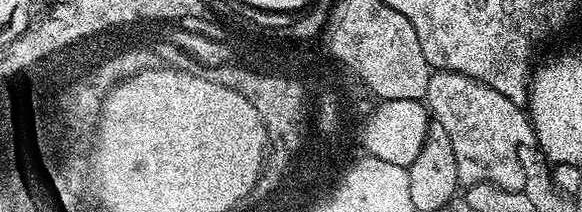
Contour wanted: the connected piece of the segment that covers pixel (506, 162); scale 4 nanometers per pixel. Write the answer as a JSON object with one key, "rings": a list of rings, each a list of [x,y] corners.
{"rings":[[[433,70],[428,76],[428,94],[426,107],[431,118],[446,129],[446,137],[450,137],[450,145],[454,145],[454,161],[458,165],[458,177],[461,184],[493,183],[502,189],[524,191],[528,178],[532,175],[532,166],[538,159],[536,131],[532,127],[531,118],[524,107],[514,105],[510,97],[502,97],[498,89],[490,89],[477,79],[466,77],[457,71]]]}

